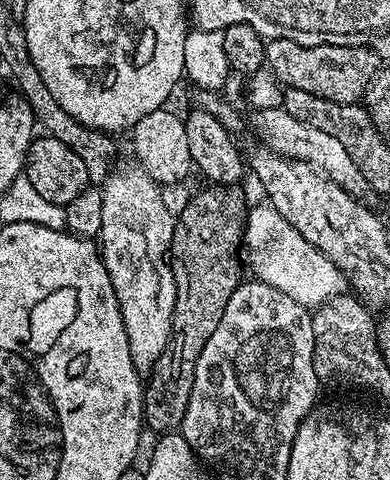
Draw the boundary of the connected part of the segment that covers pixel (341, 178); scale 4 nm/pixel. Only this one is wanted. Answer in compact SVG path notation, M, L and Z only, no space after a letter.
M262 107L254 110L253 131L258 135L260 142L266 147L270 147L275 153L287 156L288 159L298 159L307 165L311 165L316 171L326 175L335 185L339 185L349 195L358 197L364 196L364 191L370 190L369 183L363 177L359 165L351 161L351 153L343 149L331 133L323 133L323 129L315 129L311 125L303 125L301 121L295 121L291 113L287 113L284 107Z

